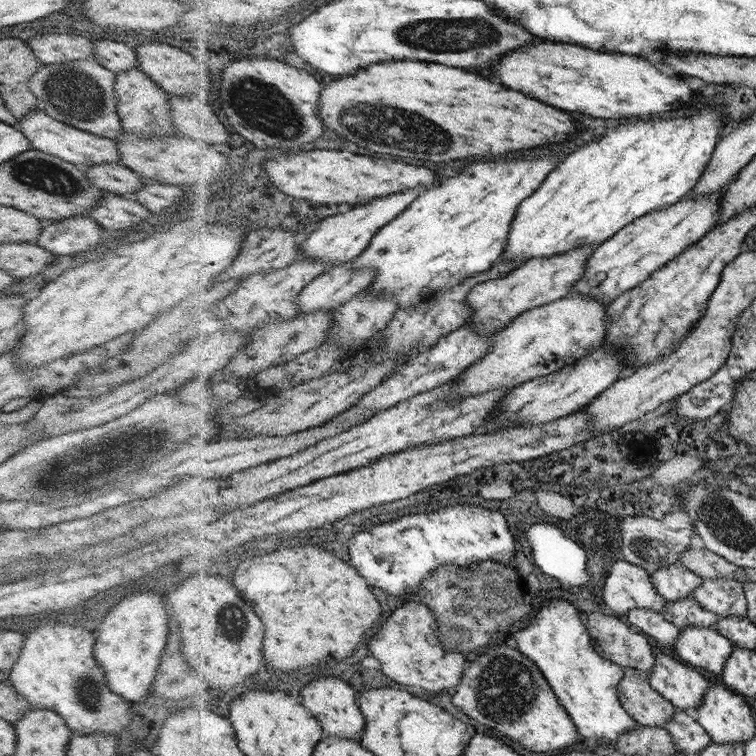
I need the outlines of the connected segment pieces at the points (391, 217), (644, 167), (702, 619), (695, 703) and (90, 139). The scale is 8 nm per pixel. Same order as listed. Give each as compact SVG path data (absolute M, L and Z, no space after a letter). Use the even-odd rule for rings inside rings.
M419 186L403 193L389 194L387 197L375 198L372 202L366 204L357 204L347 213L337 213L329 210L318 228L309 233L309 237L302 243L301 256L305 255L306 257L311 256L311 258L325 260L325 262L332 264L332 267L351 262L351 260L367 252L368 247L375 240L375 236L380 230L390 225L402 213L406 213L410 205L429 190L430 188L427 186Z
M720 92L716 93L716 95L712 96L712 100L707 100L704 107L703 105L701 105L702 108L696 108L696 106L694 106L694 110L692 110L688 116L682 116L682 118L674 118L676 114L673 114L672 118L658 118L656 120L648 118L646 121L639 118L632 120L632 122L626 120L626 122L628 122L626 126L620 126L620 128L616 128L616 130L610 128L608 134L600 136L600 138L596 139L596 142L584 144L584 146L570 153L564 161L555 165L550 176L543 181L540 188L535 190L532 195L526 198L526 200L522 200L519 204L519 210L516 210L516 217L512 224L510 238L508 238L508 246L506 246L506 250L501 254L499 260L517 260L517 262L525 263L531 258L544 258L556 256L557 254L566 254L576 248L583 248L583 246L597 246L597 244L599 246L601 243L614 237L615 234L624 227L631 225L632 222L637 220L637 218L646 216L653 210L659 210L665 206L676 204L678 201L688 196L691 190L695 188L696 184L700 182L700 178L702 178L704 172L706 172L706 168L708 164L710 164L710 160L715 152L715 146L718 144L717 138L719 136L722 138L728 129L726 126L723 126L724 121L722 121L722 115L720 115L720 111L718 111L718 107L725 106L725 94Z
M694 598L680 601L667 601L661 615L679 629L687 626L710 626L714 627L720 617L706 610Z
M654 647L655 666L648 674L651 686L670 699L677 710L694 713L707 693L709 683L691 665L669 651Z
M42 108L32 110L24 115L24 117L18 120L17 127L20 128L24 136L29 140L32 149L56 156L79 167L104 164L105 162L119 163L120 155L116 140L98 136L97 134L80 130L75 126L70 126L65 122L60 122L48 116Z

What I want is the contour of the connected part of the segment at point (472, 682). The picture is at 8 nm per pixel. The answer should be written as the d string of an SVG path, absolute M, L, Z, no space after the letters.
M506 645L490 646L488 650L480 651L477 658L470 662L469 669L463 672L459 688L452 693L451 700L466 716L478 720L488 728L497 729L502 737L508 737L532 752L562 750L574 744L578 736L576 726L572 724L568 713L564 712L564 706L559 702L555 691L551 689L543 671L527 656L524 658L522 651Z

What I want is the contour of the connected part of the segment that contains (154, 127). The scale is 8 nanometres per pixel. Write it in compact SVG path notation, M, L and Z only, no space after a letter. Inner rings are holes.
M140 69L119 72L115 78L114 90L117 96L118 117L123 128L130 134L152 136L177 132L173 117L170 116L170 104L165 90Z

